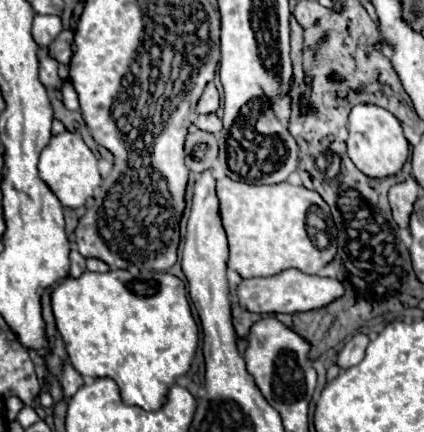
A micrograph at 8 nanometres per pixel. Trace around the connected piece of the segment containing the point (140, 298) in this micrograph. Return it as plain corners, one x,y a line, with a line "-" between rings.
109,270
105,274
85,272
81,278
65,278
51,294
51,308
75,370
83,378
115,380
125,404
159,410
175,380
191,368
199,344
199,328
191,316
185,284
169,272
151,272
149,278
141,278
129,270

